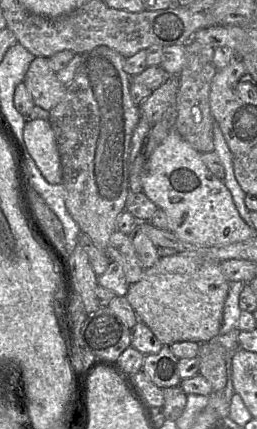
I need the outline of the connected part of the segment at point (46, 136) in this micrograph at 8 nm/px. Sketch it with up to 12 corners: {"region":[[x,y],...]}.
{"region":[[48,120],[27,121],[25,147],[50,184],[63,171]]}

